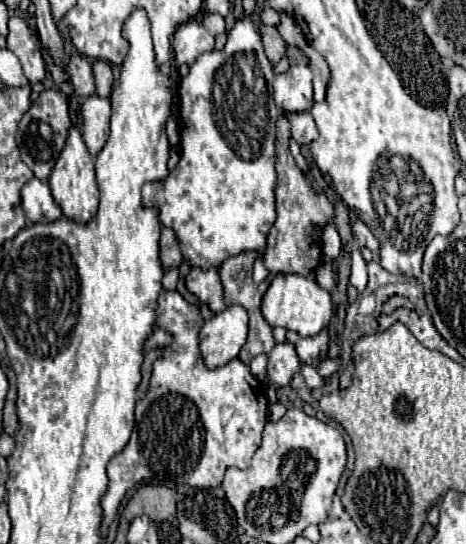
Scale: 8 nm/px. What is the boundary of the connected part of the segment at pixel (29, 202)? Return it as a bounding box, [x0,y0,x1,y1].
[22,178,62,224]

